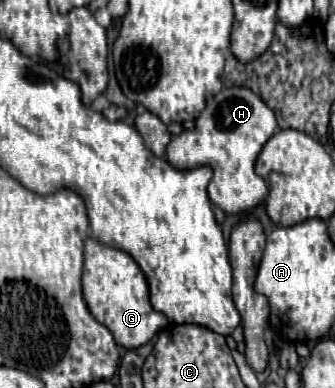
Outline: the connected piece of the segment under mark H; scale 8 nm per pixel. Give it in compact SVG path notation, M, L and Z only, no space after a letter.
M245 87L221 89L205 111L195 119L195 129L175 135L167 147L167 161L175 169L195 169L207 165L213 169L209 199L225 213L237 215L249 211L267 199L267 183L255 173L255 159L263 145L275 135L277 121L273 111Z

